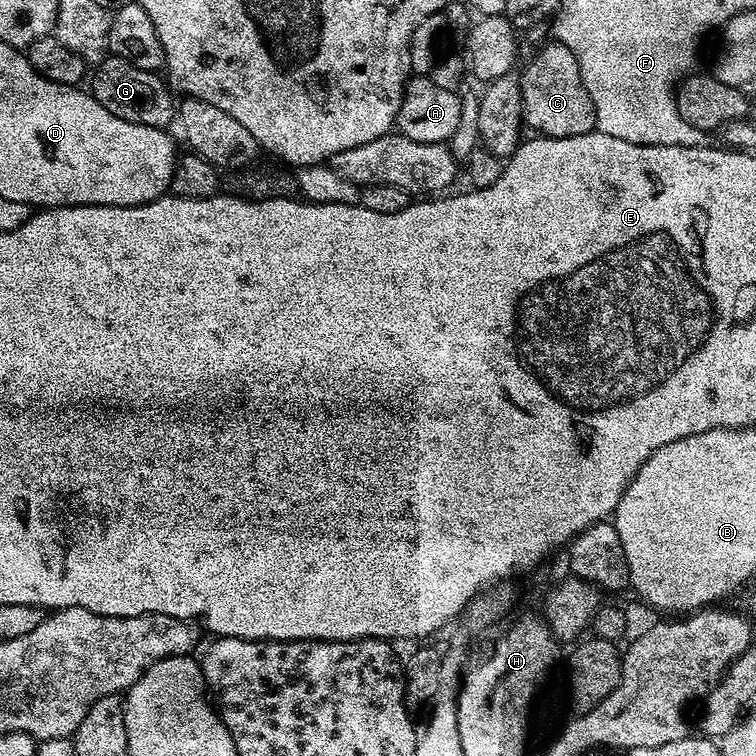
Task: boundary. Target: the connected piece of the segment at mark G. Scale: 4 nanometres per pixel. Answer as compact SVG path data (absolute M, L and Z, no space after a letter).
M108 54L99 64L95 65L90 91L96 101L110 114L118 114L118 118L126 118L130 122L138 122L146 126L167 129L168 123L174 120L174 100L168 93L168 88L159 79L157 73L138 70L130 62Z

